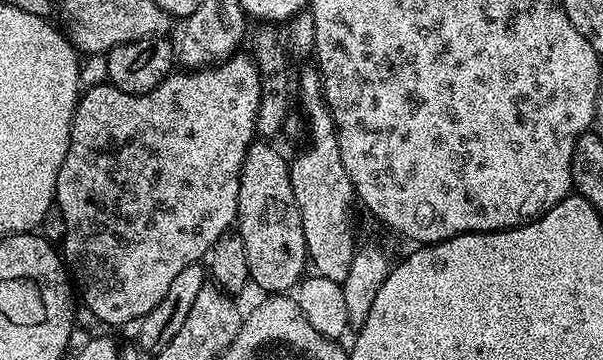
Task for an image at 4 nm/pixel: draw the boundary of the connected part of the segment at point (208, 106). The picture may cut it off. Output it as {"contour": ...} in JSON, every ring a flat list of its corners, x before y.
{"contour":[[236,52,226,61,220,61,219,64,205,69,172,71,160,85,153,87,153,91,148,93,126,93,116,85,102,83,103,85,95,85,84,93,82,90,81,96,76,100,75,114,69,122,65,159,57,171,57,183,53,186,53,201,61,211,61,215,65,215,65,235,61,242,61,256,77,286,82,304,87,305,104,326,127,325,130,321,132,323,142,321,145,315,149,315,149,311,153,311,153,307,161,303,161,299,165,299,169,291,169,283,173,283,173,278,180,271,185,271,185,267,202,262,209,247,213,247,219,236,236,224,239,216,241,167,245,163,247,148,257,137,255,124,257,107,261,103,261,79,258,67,253,57,244,53]]}

